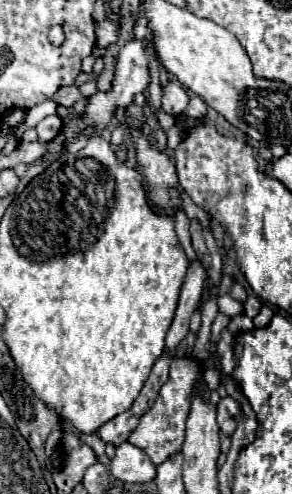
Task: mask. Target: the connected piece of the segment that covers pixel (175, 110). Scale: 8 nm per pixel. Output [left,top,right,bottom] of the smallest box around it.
[162,81,188,117]

